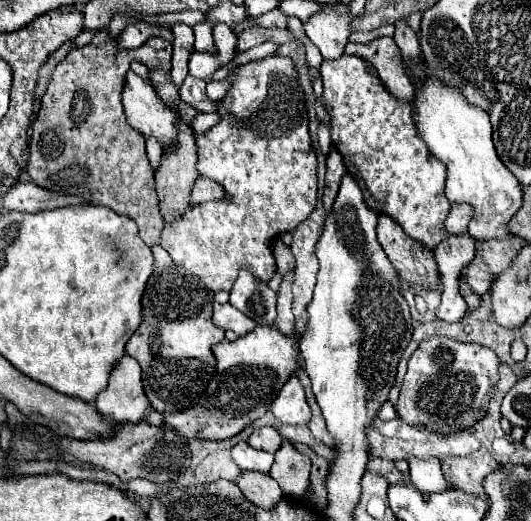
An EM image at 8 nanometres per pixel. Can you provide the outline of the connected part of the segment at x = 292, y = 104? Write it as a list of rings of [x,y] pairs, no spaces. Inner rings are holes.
[[[266,57],[262,61],[250,61],[246,65],[240,65],[232,75],[230,75],[230,89],[226,91],[224,99],[218,103],[216,113],[220,115],[220,123],[210,127],[202,137],[196,139],[198,145],[198,171],[202,177],[208,177],[216,183],[220,183],[224,187],[226,199],[222,201],[208,201],[208,203],[200,203],[200,205],[192,205],[190,209],[186,209],[186,213],[182,217],[176,217],[174,221],[166,223],[164,231],[162,231],[162,239],[160,245],[168,251],[168,255],[172,257],[172,261],[180,267],[184,267],[188,273],[196,275],[208,289],[212,291],[230,291],[240,269],[250,269],[250,273],[254,273],[258,277],[258,281],[270,281],[272,275],[276,273],[276,261],[274,261],[274,241],[286,233],[298,227],[300,221],[304,221],[314,209],[316,209],[316,199],[318,199],[318,189],[316,189],[316,153],[310,145],[310,135],[308,135],[308,117],[306,117],[306,139],[304,139],[304,115],[306,115],[306,107],[304,107],[304,97],[302,97],[302,89],[296,81],[296,71],[290,59],[286,57]]]

